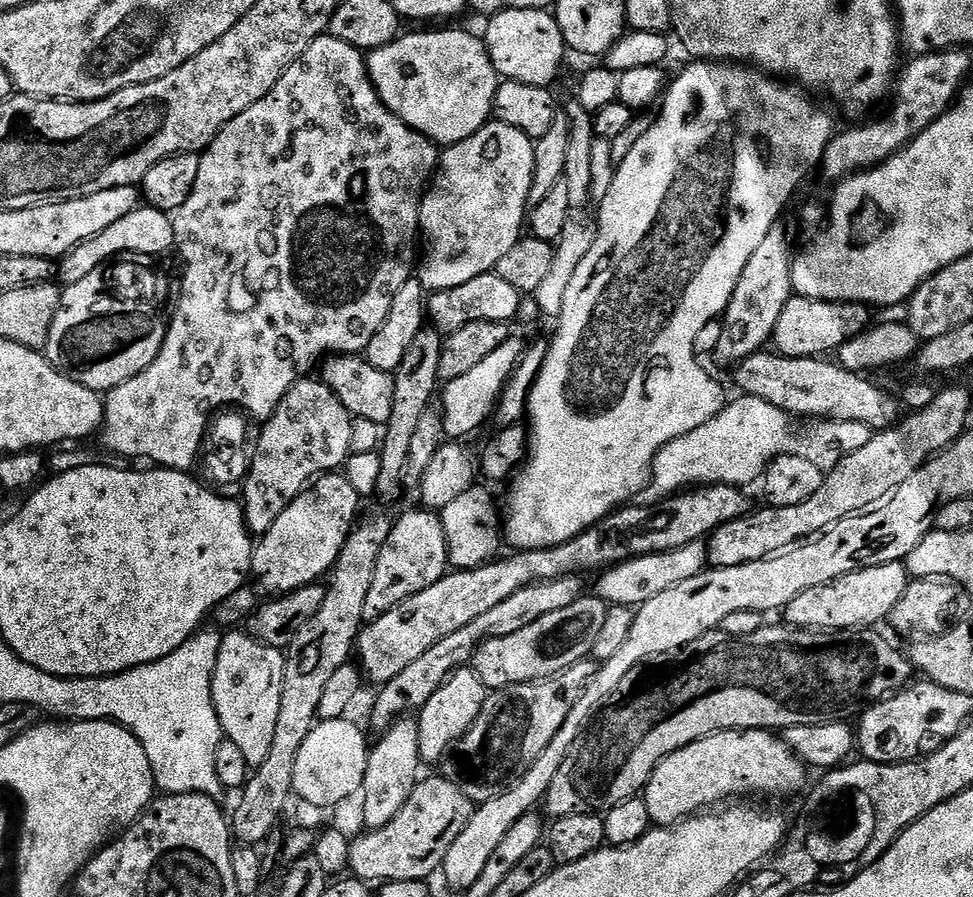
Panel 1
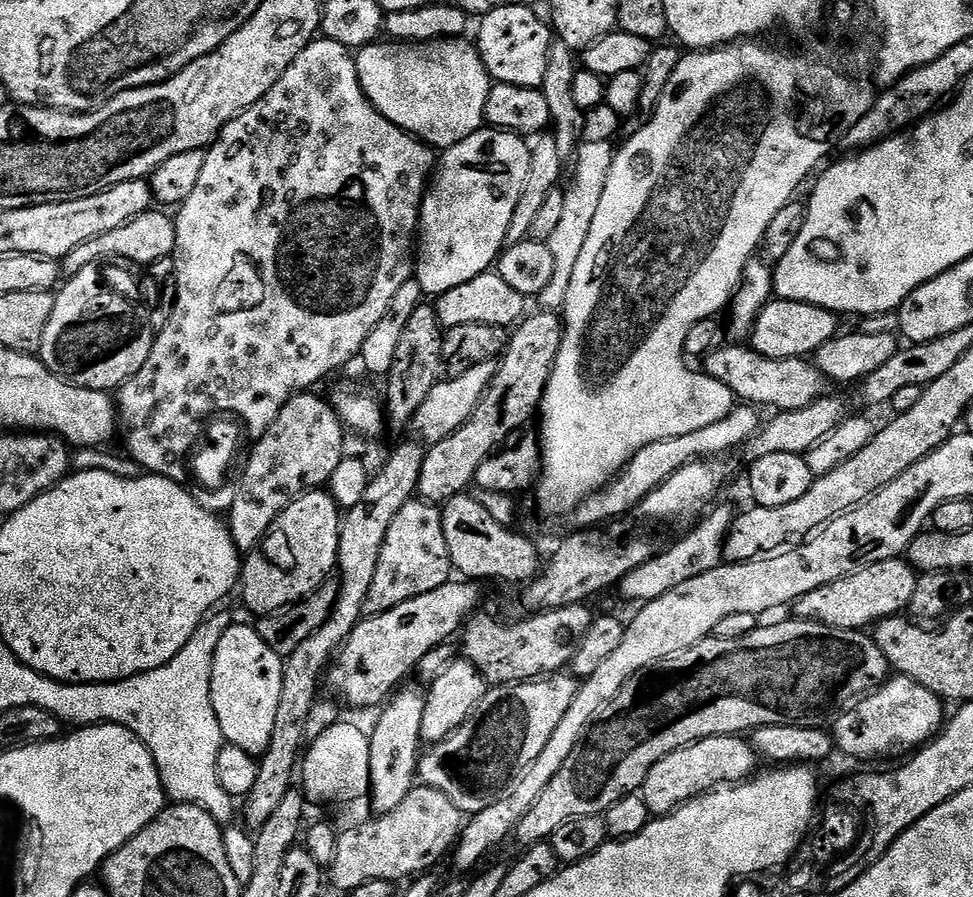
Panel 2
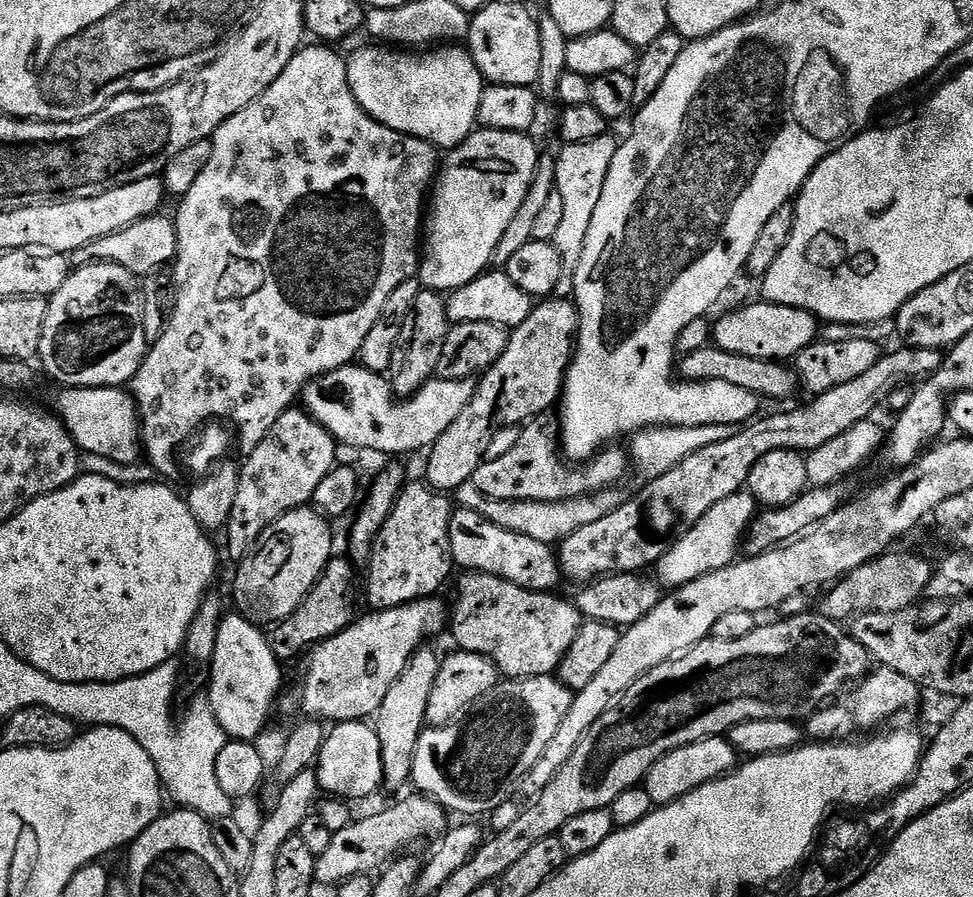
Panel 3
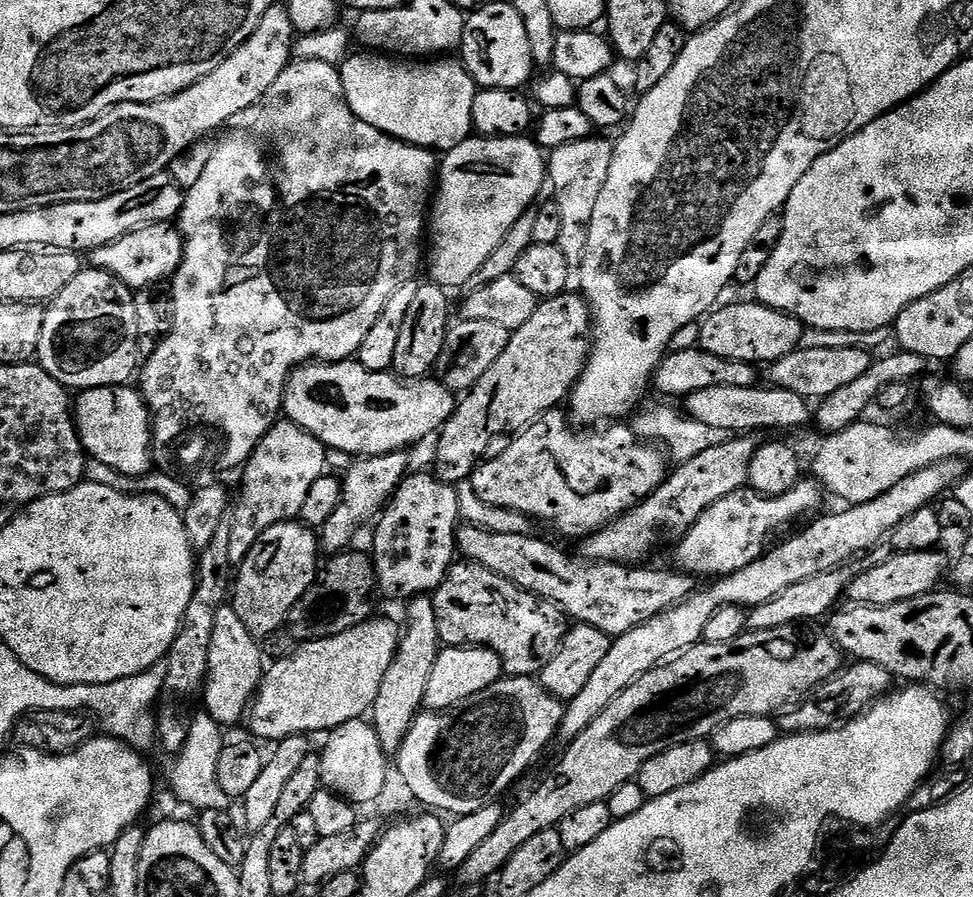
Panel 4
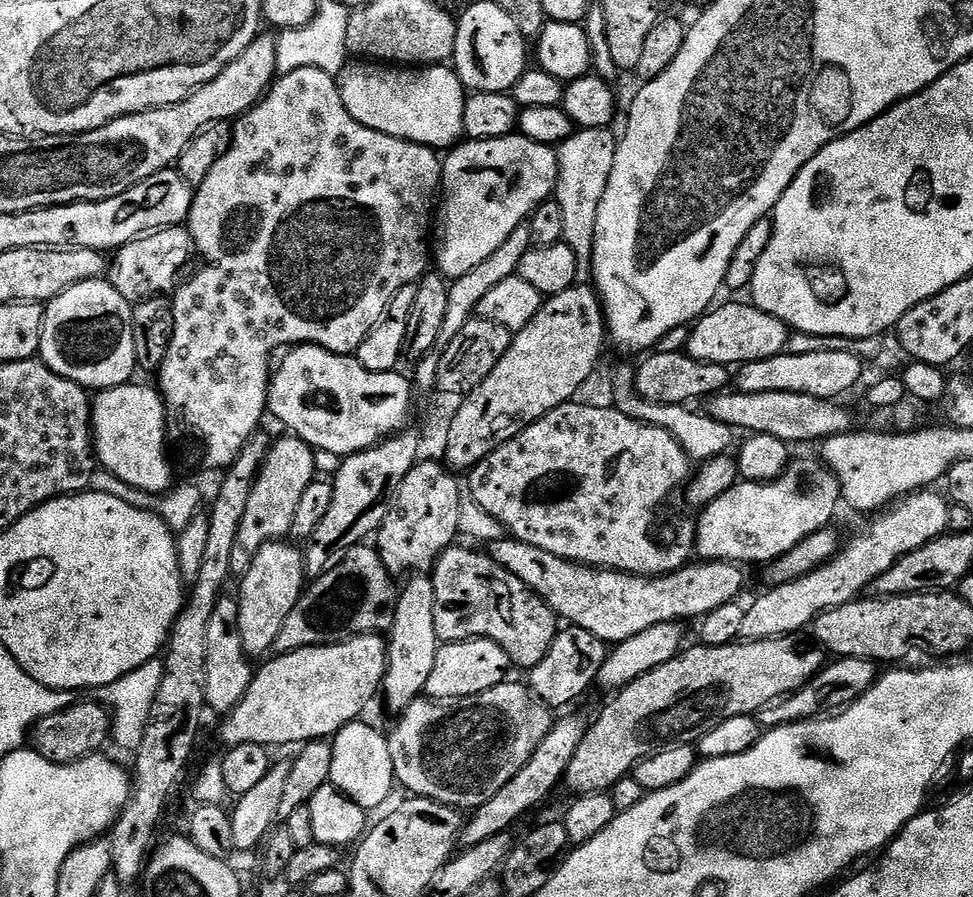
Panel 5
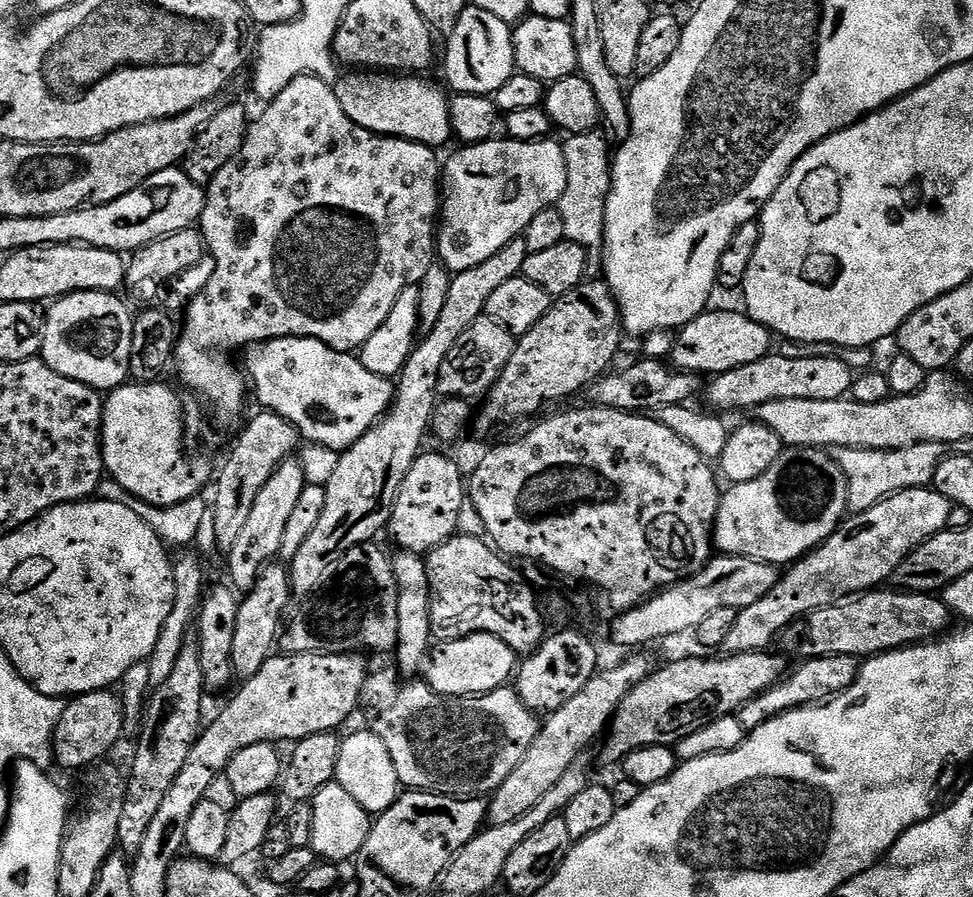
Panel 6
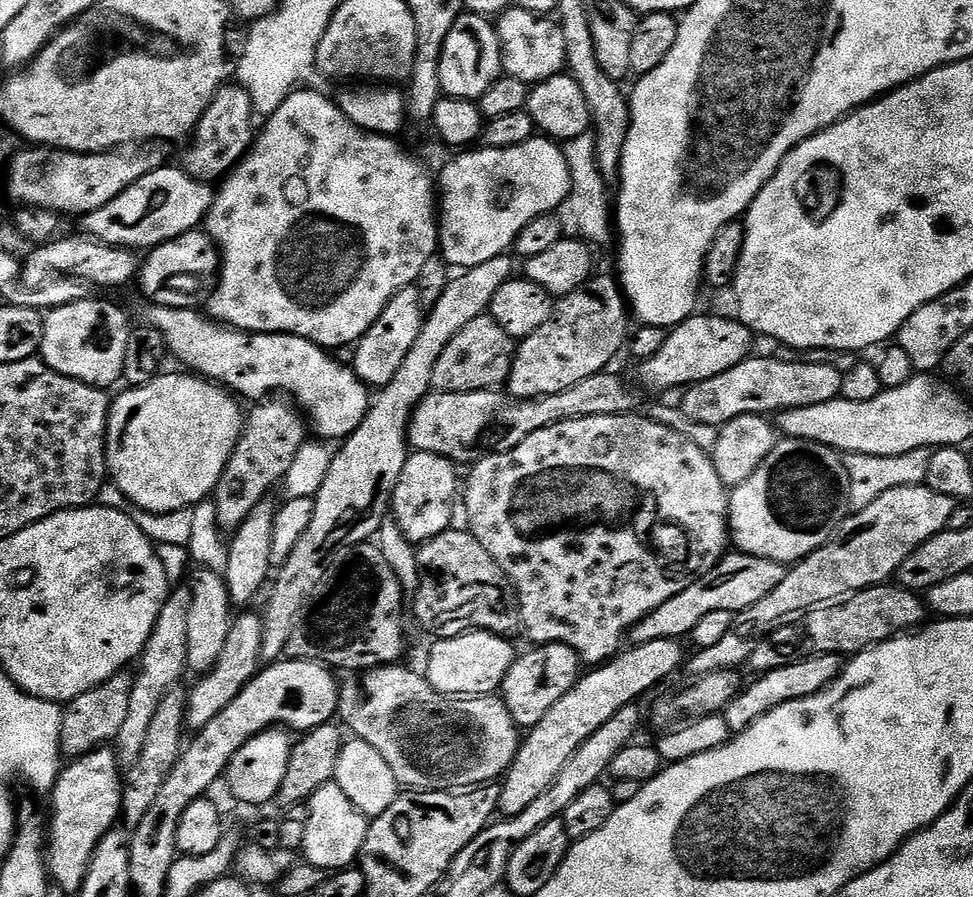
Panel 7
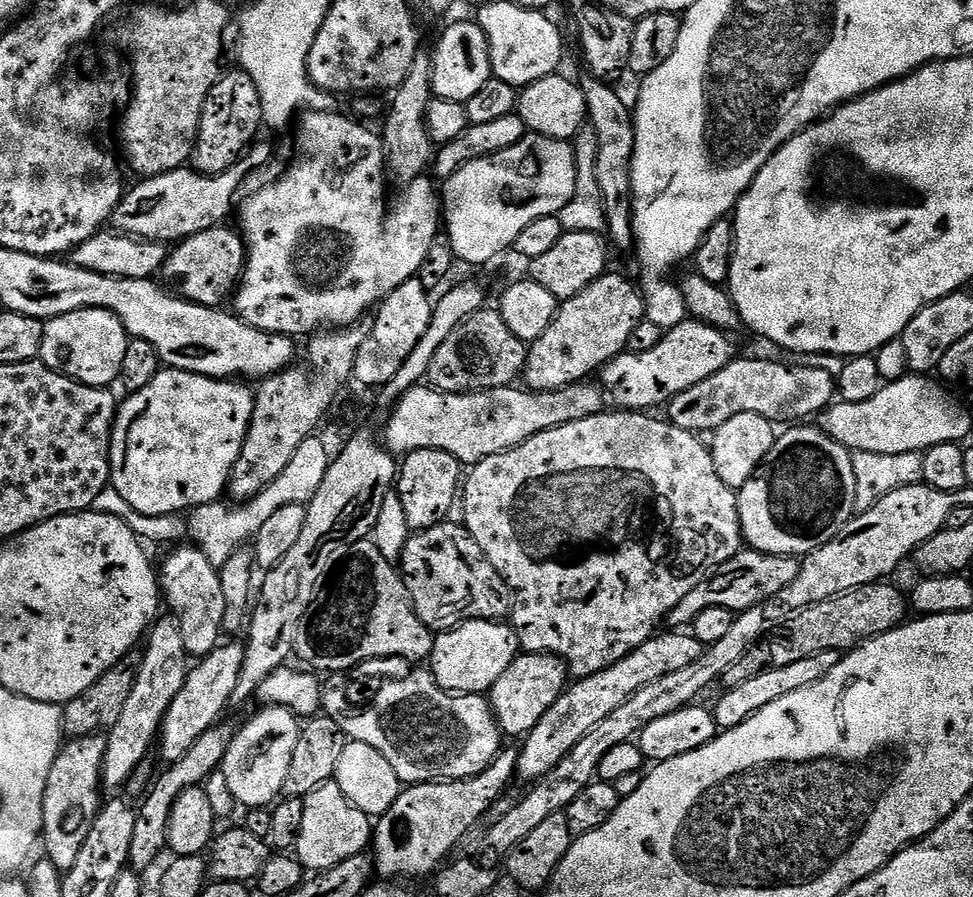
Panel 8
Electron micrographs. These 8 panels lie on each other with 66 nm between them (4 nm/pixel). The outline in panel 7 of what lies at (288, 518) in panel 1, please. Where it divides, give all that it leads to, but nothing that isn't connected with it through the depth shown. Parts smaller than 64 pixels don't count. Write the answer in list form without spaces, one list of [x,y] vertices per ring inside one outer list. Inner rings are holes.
[[[252,612],[246,613],[245,616],[237,615],[235,617],[230,630],[230,638],[226,640],[226,650],[222,650],[215,669],[201,675],[197,679],[200,681],[190,688],[187,722],[189,729],[204,728],[212,718],[222,714],[222,710],[226,710],[226,706],[230,706],[230,702],[234,702],[234,698],[238,698],[240,691],[255,678],[256,673],[262,667],[263,642],[264,620],[261,617],[256,617]]]

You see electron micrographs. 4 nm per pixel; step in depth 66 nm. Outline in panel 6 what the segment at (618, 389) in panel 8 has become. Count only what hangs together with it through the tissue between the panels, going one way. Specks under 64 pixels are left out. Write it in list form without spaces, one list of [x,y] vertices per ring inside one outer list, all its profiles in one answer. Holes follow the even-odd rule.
[[[706,310],[701,316],[695,316],[689,324],[676,332],[676,345],[670,360],[679,371],[697,374],[729,372],[738,366],[750,366],[750,362],[758,362],[773,351],[773,333],[748,315],[747,311],[712,311]]]

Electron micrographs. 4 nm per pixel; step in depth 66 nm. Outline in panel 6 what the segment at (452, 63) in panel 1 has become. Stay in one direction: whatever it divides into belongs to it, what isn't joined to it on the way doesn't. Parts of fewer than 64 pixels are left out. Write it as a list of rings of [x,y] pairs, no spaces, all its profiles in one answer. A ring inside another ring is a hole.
[[[379,70],[349,73],[349,76],[341,75],[334,87],[342,110],[346,110],[346,118],[358,126],[380,136],[399,136],[401,140],[427,144],[433,150],[440,150],[448,139],[453,139],[450,96],[443,87],[440,89],[428,80],[419,80],[421,77],[416,74],[385,74]]]

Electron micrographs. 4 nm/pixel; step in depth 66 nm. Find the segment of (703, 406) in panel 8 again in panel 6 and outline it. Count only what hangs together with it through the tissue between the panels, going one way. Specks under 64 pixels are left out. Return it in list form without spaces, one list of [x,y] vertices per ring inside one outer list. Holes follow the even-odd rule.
[[[769,354],[750,366],[738,366],[707,381],[709,409],[717,413],[736,412],[739,408],[755,409],[757,404],[782,398],[814,398],[818,402],[845,399],[852,391],[854,371],[836,356],[776,356]]]

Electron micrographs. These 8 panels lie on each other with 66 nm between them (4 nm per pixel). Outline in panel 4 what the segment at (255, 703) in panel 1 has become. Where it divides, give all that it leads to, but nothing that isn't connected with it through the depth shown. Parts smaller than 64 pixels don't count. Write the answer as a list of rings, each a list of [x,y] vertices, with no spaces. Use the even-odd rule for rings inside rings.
[[[225,606],[222,610],[218,610],[218,618],[214,618],[214,638],[210,640],[210,662],[208,663],[208,680],[204,683],[204,695],[202,697],[202,704],[206,707],[207,715],[213,716],[216,720],[216,723],[221,726],[227,726],[227,724],[236,724],[239,722],[240,719],[247,717],[250,712],[250,705],[256,695],[257,692],[260,690],[260,681],[264,678],[264,673],[266,671],[266,663],[264,664],[264,656],[265,653],[262,651],[260,653],[260,648],[258,645],[257,637],[254,637],[250,634],[250,630],[246,630],[246,622],[242,622],[242,618],[238,618],[238,614],[236,611],[230,607]]]

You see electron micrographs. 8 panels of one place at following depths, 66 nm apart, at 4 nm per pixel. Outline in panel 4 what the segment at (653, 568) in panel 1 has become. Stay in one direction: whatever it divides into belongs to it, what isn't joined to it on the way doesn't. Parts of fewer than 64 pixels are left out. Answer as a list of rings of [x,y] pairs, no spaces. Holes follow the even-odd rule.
[[[801,478],[781,496],[764,496],[747,486],[734,490],[734,494],[718,498],[714,506],[707,508],[698,518],[698,522],[694,522],[694,526],[690,526],[688,533],[678,541],[675,545],[675,567],[693,578],[719,578],[741,572],[746,566],[750,566],[750,562],[768,551],[768,539],[775,532],[790,527],[795,520],[800,520],[803,516],[811,517],[819,504],[820,484],[808,478]]]

